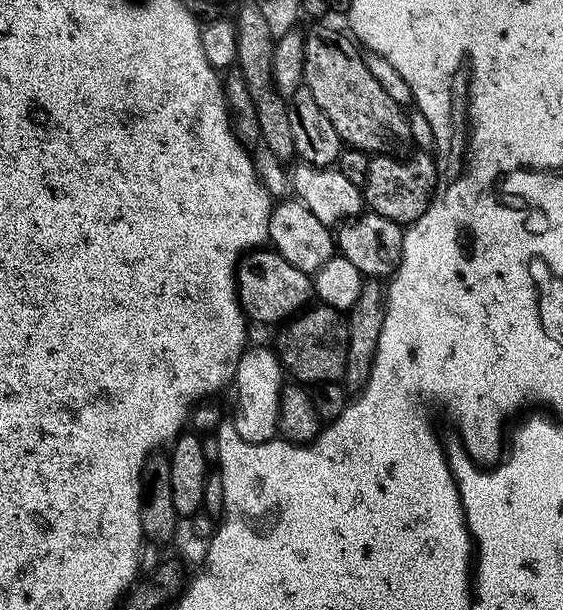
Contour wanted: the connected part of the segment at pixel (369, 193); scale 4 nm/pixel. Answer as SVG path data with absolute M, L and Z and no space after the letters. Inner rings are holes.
M415 152L408 160L399 160L403 158L398 155L372 155L369 162L369 178L362 188L362 196L370 211L404 226L421 218L421 214L425 214L425 210L431 205L440 183L440 169L437 167L436 157L432 156L427 152Z

